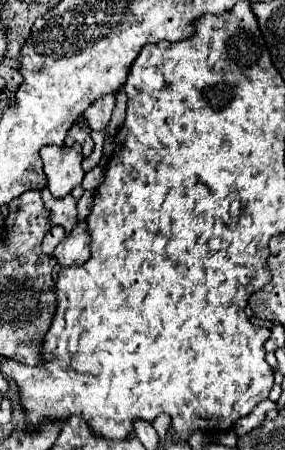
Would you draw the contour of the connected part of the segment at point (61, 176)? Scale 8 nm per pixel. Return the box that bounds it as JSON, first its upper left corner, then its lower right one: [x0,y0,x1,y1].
[41,145,85,197]

